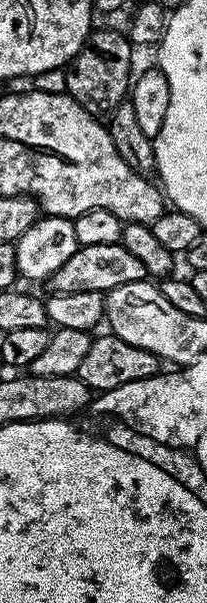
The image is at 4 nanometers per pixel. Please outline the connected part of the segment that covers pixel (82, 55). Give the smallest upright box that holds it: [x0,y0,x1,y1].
[64,29,135,117]

